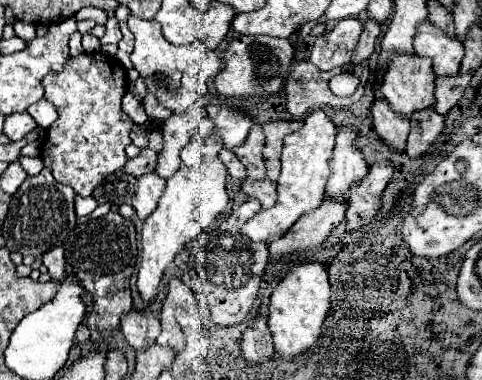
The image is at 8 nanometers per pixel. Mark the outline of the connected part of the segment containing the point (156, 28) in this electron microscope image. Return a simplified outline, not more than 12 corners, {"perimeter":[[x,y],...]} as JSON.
{"perimeter":[[128,18],[130,60],[172,114],[222,68],[202,42],[172,46],[156,20]]}

